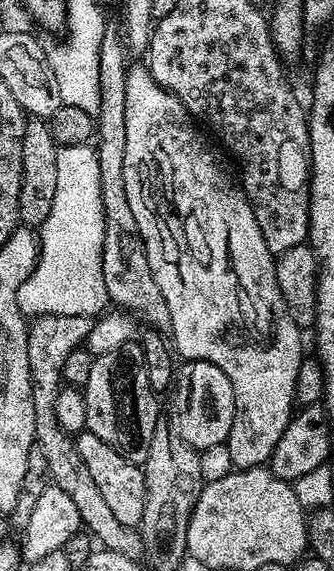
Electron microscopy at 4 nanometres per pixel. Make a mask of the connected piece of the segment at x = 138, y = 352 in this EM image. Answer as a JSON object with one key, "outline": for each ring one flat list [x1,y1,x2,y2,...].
{"outline":[[131,345,116,352,97,355,93,359,91,372,84,387,86,399,86,427,104,444,116,448,120,456,130,462,142,464,152,444,160,419,156,393,149,386,143,347]]}

